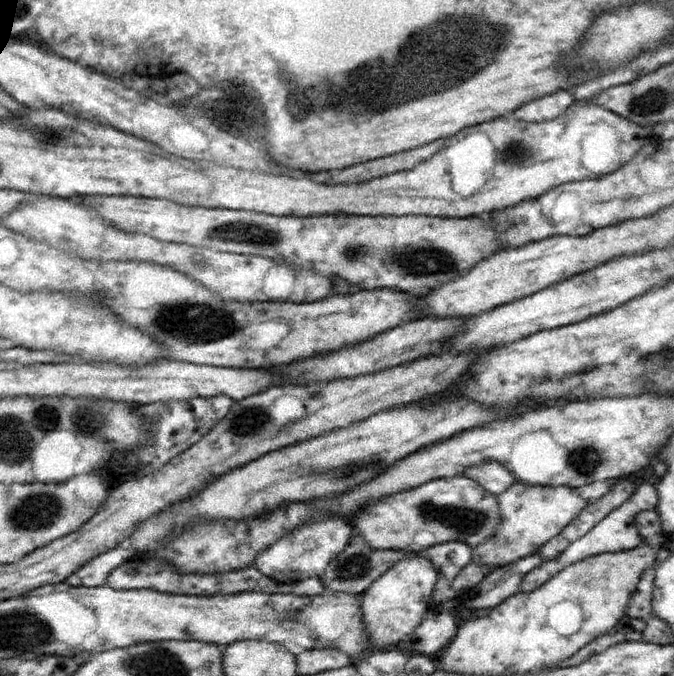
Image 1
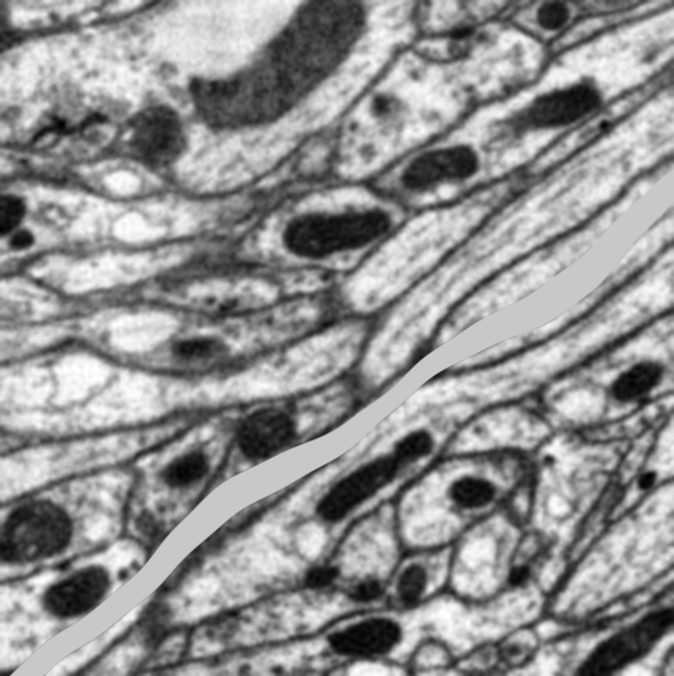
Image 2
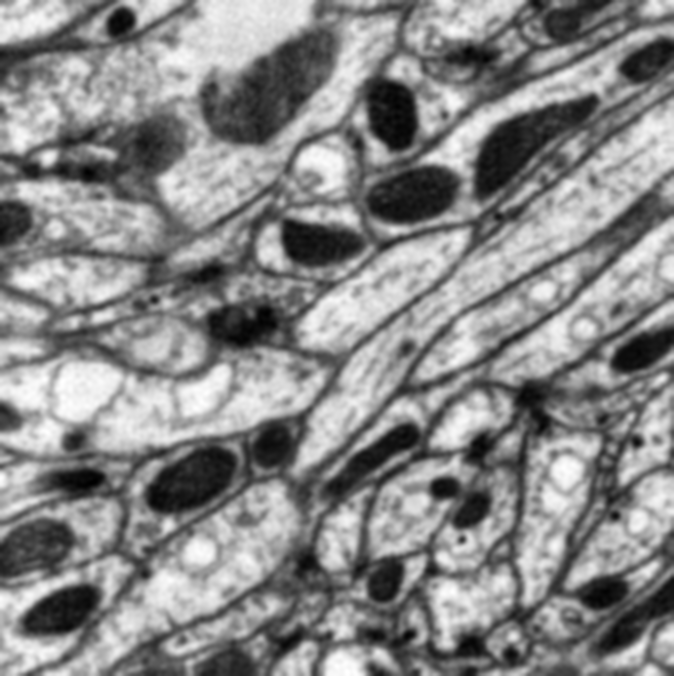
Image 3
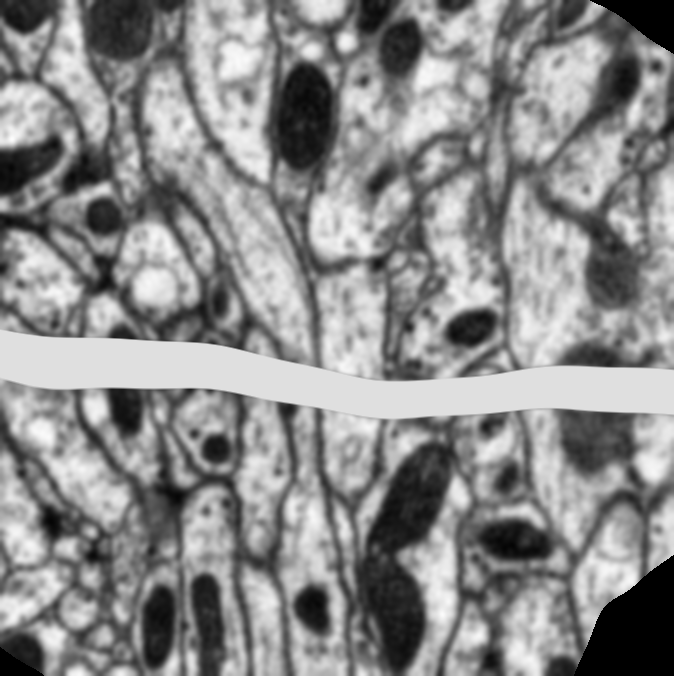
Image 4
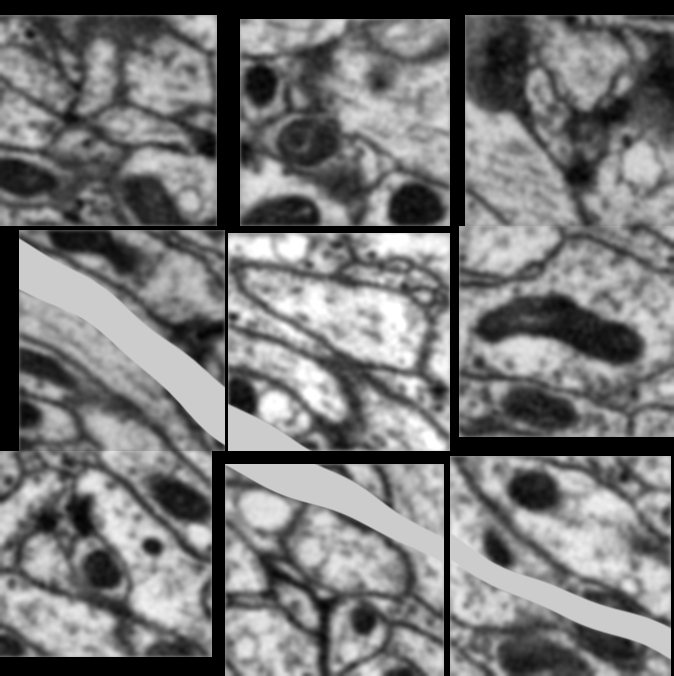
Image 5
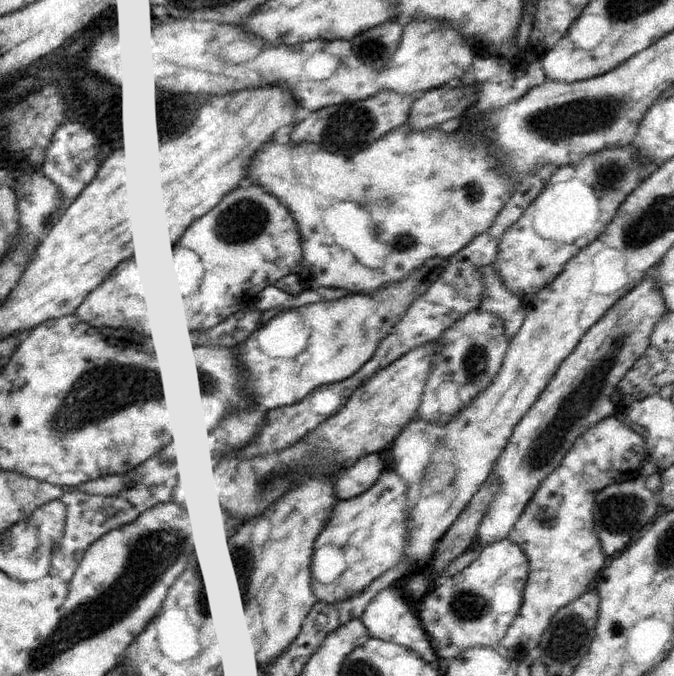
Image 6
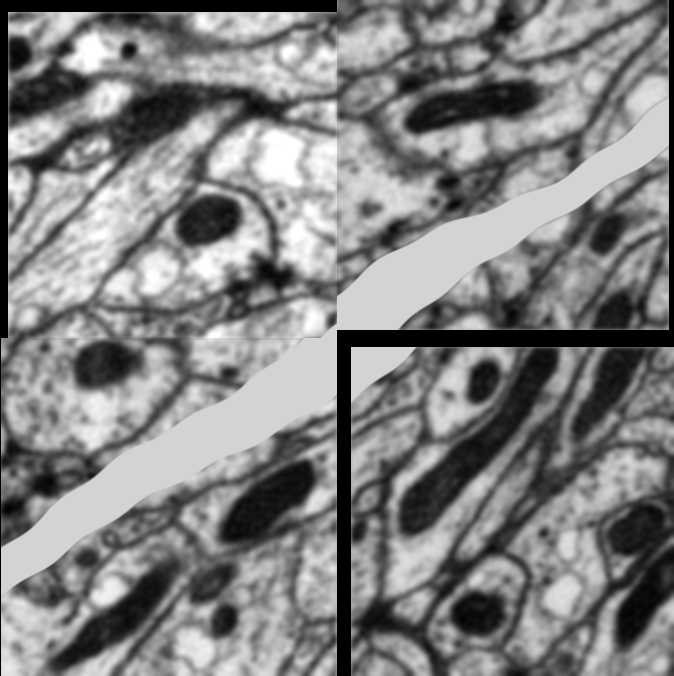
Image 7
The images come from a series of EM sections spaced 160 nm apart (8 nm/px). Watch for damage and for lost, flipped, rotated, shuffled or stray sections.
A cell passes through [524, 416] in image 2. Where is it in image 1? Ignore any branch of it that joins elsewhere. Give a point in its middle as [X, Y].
[496, 479]

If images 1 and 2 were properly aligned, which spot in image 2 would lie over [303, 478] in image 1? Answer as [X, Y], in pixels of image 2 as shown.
[355, 491]

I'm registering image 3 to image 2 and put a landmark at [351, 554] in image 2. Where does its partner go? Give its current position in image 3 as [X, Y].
[341, 542]

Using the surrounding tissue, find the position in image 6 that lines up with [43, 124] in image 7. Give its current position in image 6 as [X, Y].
[23, 124]

